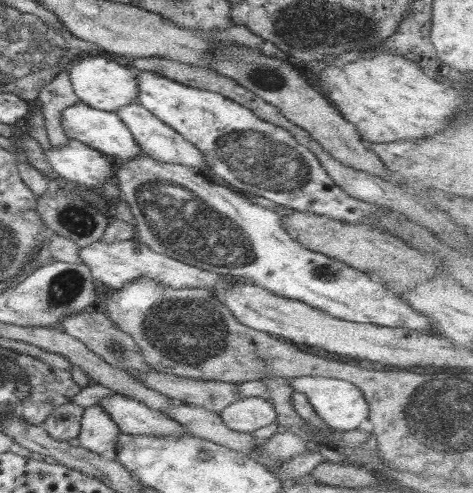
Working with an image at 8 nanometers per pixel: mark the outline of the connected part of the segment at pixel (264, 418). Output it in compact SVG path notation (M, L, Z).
M262 397L239 398L218 416L228 428L243 433L252 433L277 421L268 398Z

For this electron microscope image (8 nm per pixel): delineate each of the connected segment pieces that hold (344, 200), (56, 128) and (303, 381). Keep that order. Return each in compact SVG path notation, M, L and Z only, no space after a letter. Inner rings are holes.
M136 71L135 73L138 78L140 106L148 109L162 122L177 130L187 141L192 142L202 152L212 174L227 186L240 190L242 193L267 198L280 207L305 213L314 212L324 217L344 221L344 223L374 225L380 231L389 232L388 228L382 226L382 222L376 222L376 215L390 211L390 208L352 198L339 186L336 186L332 177L324 170L314 154L302 143L296 141L294 136L284 128L258 118L258 115L255 115L250 109L217 92L184 86L182 83L152 71Z
M68 70L59 71L49 83L46 83L46 86L40 89L35 103L43 112L50 146L60 147L69 143L61 127L62 111L78 102L80 100L74 92Z
M302 376L289 378L290 385L294 390L306 395L313 410L322 418L322 421L329 427L338 431L351 431L358 429L358 426L365 420L369 420L370 408L365 400L362 391L351 382L338 378L322 378Z

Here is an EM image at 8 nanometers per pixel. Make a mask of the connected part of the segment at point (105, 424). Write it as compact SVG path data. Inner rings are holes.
M100 405L86 408L81 421L80 445L101 455L111 455L121 430Z

